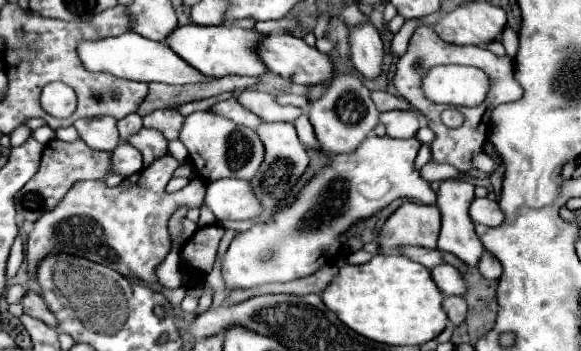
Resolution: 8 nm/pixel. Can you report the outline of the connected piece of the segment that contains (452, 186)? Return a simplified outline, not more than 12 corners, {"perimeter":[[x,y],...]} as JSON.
{"perimeter":[[443,180],[439,250],[477,266],[483,244],[469,204],[475,186]]}

